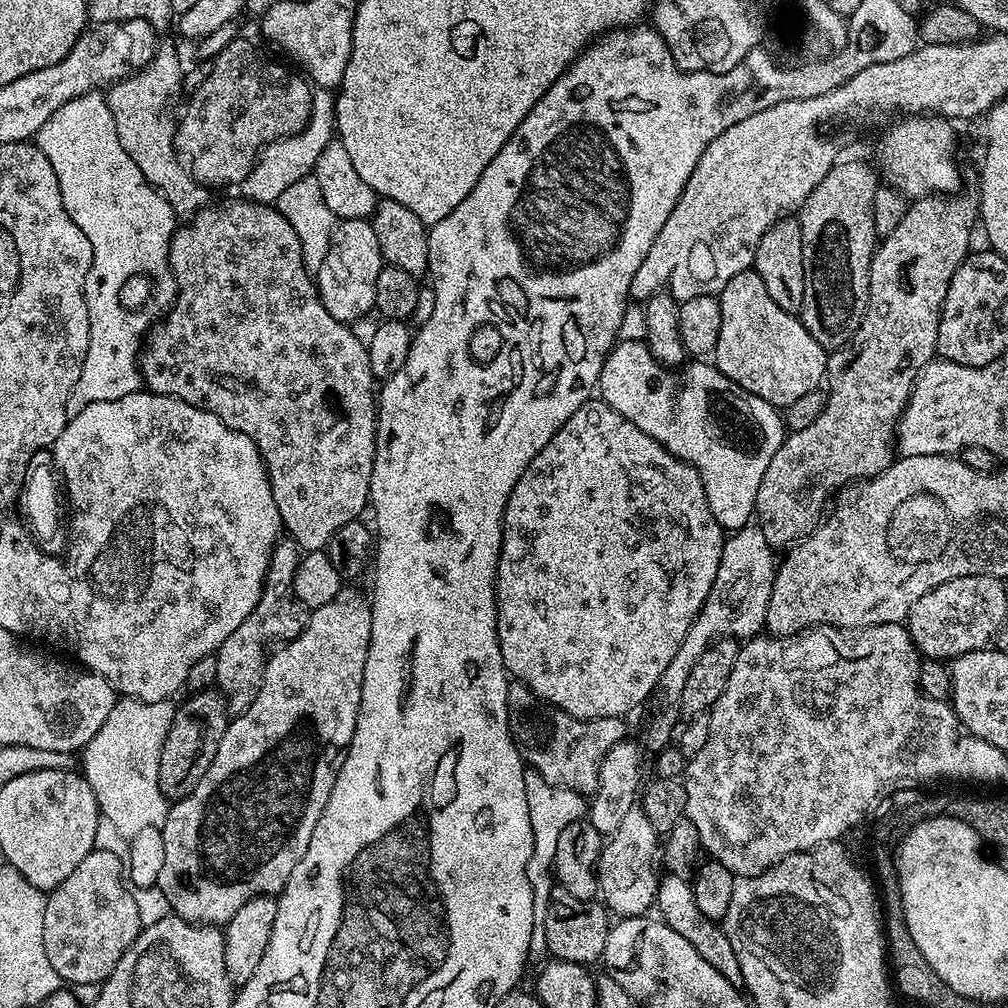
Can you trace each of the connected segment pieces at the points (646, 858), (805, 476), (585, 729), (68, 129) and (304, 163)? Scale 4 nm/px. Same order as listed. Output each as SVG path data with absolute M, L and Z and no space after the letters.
M640 806L630 809L622 826L607 837L596 863L596 882L599 895L604 895L603 903L613 917L643 916L655 905L660 885L656 862L658 866L661 844L662 836Z
M929 194L913 199L905 207L902 222L877 243L870 262L866 314L847 344L835 349L828 358L825 408L810 426L785 435L782 446L770 458L770 466L766 466L766 474L762 474L755 515L762 534L766 534L766 542L774 550L787 549L815 530L822 520L820 511L836 484L870 480L892 465L896 428L908 404L912 384L924 365L937 355L938 322L946 290L954 278L954 270L962 266L973 247L972 227L978 224L978 200L975 195L964 195Z
M519 682L509 683L506 706L508 729L512 732L512 741L516 743L525 765L542 774L546 782L581 794L596 791L596 779L602 758L615 744L622 742L629 735L621 717L579 720L567 716L553 704L537 700L536 695Z
M99 91L70 98L66 106L58 106L58 110L42 122L42 130L36 132L34 143L50 158L50 166L54 166L54 174L58 174L64 209L78 230L82 230L82 234L88 232L88 238L92 236L92 228L116 228L116 240L108 244L112 252L108 252L104 272L100 272L100 260L104 260L104 256L100 256L100 252L92 255L92 263L96 265L96 268L90 266L92 276L96 276L96 280L112 280L112 284L128 288L132 296L156 300L156 288L164 288L164 280L156 276L156 272L160 272L160 260L156 260L152 248L170 250L178 217L166 198L146 182L142 170L134 166L134 158L122 150L107 99Z
M316 88L312 94L312 113L306 126L292 136L283 136L273 144L266 144L256 158L256 164L244 179L242 196L255 204L271 204L285 192L285 189L313 171L319 155L334 140L336 131L336 96L327 88Z

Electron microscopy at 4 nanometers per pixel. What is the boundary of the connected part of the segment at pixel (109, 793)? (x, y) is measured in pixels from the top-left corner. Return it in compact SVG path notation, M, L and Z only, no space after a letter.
M117 699L106 722L98 726L98 734L94 734L82 750L82 775L86 782L90 782L90 790L94 790L101 817L109 820L128 841L143 828L163 828L168 817L170 801L160 788L158 766L176 710L177 705L172 700L142 702Z

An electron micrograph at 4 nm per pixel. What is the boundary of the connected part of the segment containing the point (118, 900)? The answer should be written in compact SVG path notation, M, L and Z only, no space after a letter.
M93 848L90 854L86 854L86 858L82 858L82 862L78 862L78 866L74 866L74 871L66 877L66 882L47 893L48 901L42 926L44 949L46 958L50 958L50 966L58 970L65 985L103 984L114 966L118 966L122 954L126 954L126 950L130 950L130 946L139 938L142 931L140 904L132 895L133 889L126 883L125 864L118 862L114 854L97 848Z

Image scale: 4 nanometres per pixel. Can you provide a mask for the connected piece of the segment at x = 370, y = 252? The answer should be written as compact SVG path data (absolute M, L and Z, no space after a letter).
M341 219L334 227L326 256L314 279L319 298L336 321L351 324L374 309L374 287L384 265L378 238L369 219Z

